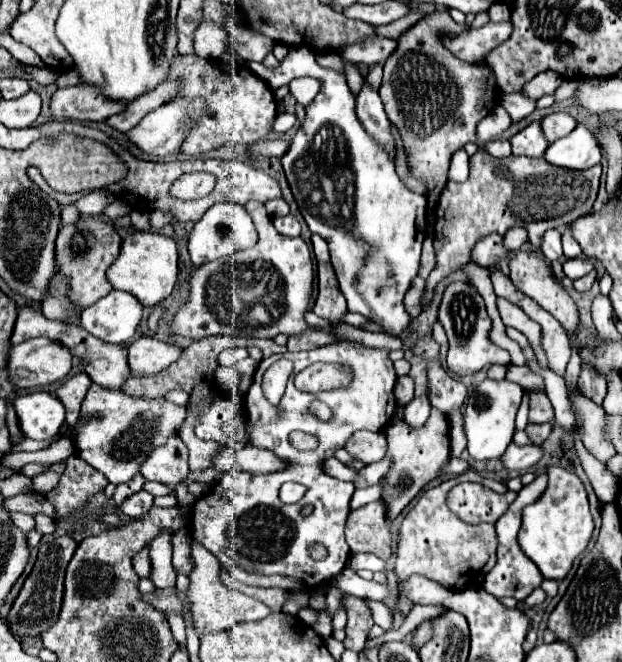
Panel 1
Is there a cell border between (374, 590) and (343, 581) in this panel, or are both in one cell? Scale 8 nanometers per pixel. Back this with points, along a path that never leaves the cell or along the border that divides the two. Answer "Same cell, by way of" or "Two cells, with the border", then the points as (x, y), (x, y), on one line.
Same cell, by way of (359, 586)

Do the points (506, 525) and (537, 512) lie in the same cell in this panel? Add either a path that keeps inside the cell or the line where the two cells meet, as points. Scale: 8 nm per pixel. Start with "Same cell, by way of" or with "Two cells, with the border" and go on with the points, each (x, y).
Two cells, with the border (544, 579), (537, 565), (523, 554), (518, 543), (518, 533), (522, 524), (522, 511), (543, 495), (548, 486), (548, 473)

